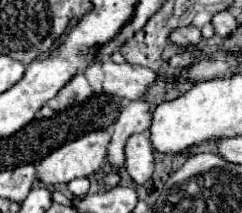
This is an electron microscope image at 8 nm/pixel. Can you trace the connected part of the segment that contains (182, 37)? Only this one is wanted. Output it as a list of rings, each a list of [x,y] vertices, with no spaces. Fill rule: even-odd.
[[[187,26],[187,28],[177,28],[171,32],[171,40],[177,48],[187,50],[187,48],[195,48],[201,42],[201,30],[197,30],[195,26]]]

